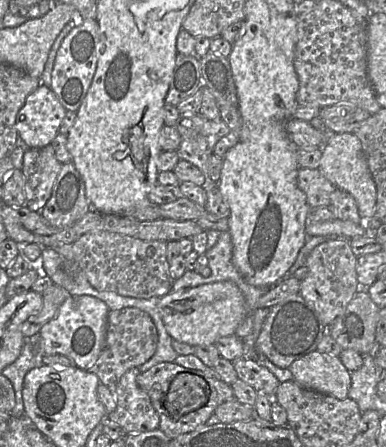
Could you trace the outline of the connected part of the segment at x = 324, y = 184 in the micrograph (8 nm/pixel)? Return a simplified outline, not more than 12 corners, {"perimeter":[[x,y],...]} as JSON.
{"perimeter":[[300,168],[297,181],[310,207],[330,205],[336,187],[319,168]]}

